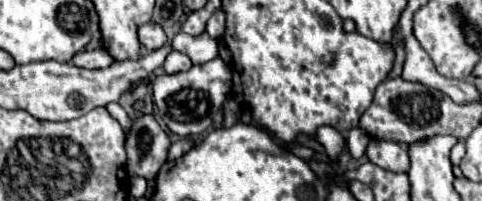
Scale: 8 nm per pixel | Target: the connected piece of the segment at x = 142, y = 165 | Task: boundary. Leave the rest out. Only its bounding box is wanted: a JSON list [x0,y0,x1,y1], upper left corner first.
[126,114,170,180]

